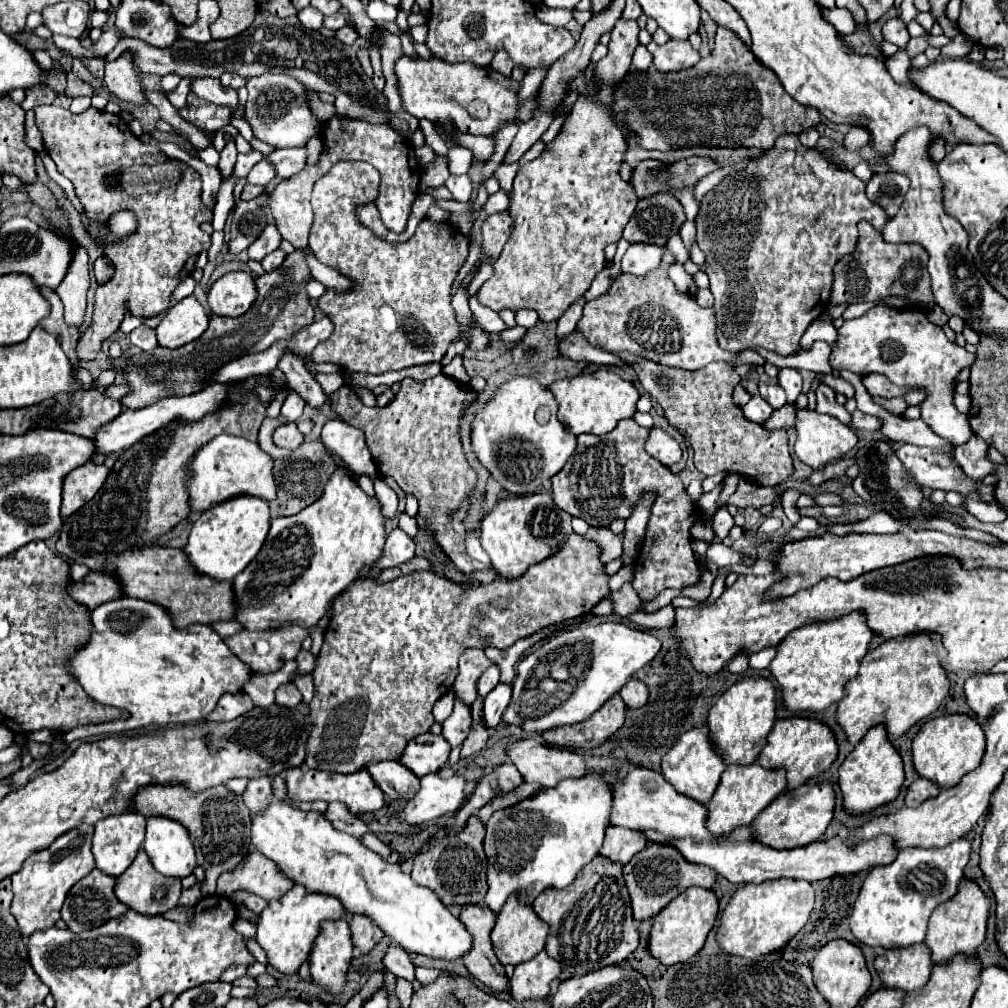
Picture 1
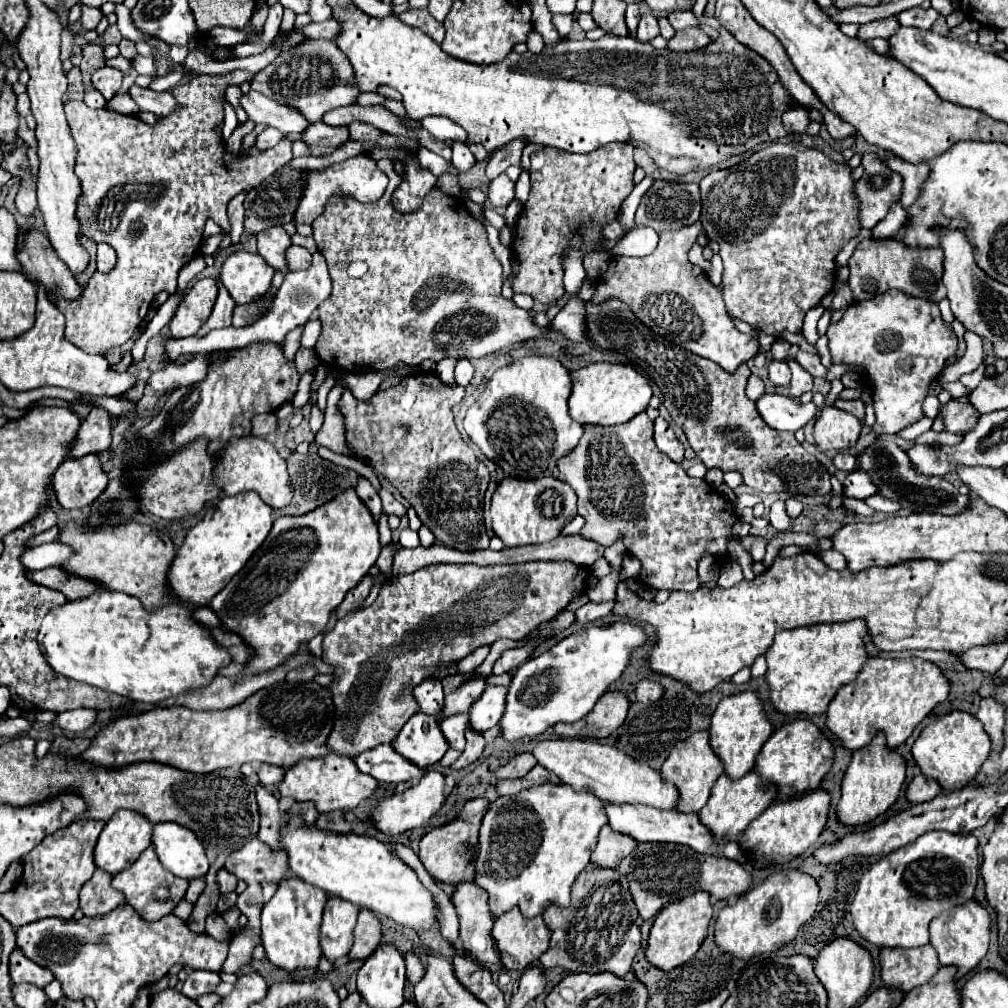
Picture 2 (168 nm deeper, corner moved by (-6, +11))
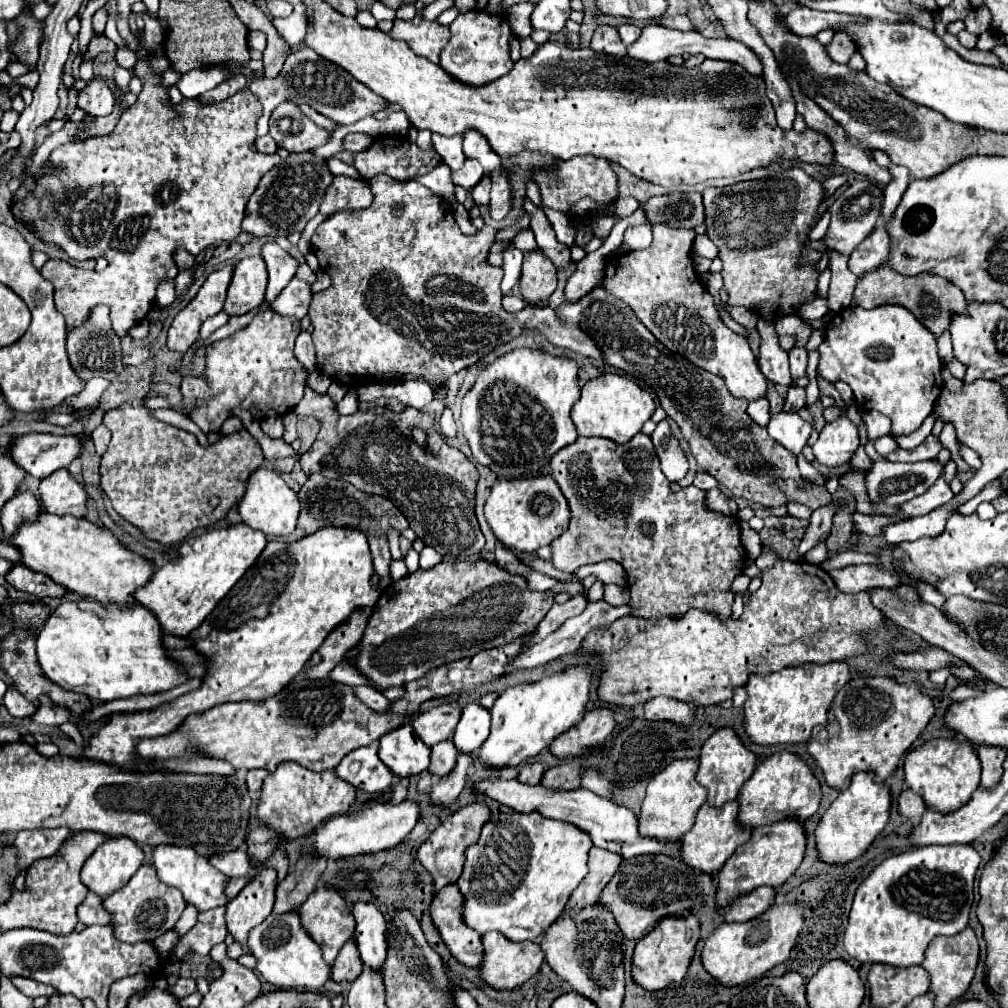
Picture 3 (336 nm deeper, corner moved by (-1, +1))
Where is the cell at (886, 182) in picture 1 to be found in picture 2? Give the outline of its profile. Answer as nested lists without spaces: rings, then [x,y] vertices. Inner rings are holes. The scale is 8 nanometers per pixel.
[[[866,153],[862,157],[864,175],[856,183],[856,197],[860,199],[860,225],[872,229],[882,221],[890,207],[902,197],[902,175],[890,171],[890,167],[876,157]]]

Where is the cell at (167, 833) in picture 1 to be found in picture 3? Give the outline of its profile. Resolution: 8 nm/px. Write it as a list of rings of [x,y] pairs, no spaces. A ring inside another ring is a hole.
[[[157,845],[155,847],[155,869],[163,883],[179,889],[183,893],[183,899],[197,907],[197,911],[209,911],[215,907],[225,907],[229,903],[229,897],[225,895],[225,887],[229,883],[229,877],[225,877],[221,871],[217,871],[205,857],[197,855],[189,847],[173,847],[173,845]]]

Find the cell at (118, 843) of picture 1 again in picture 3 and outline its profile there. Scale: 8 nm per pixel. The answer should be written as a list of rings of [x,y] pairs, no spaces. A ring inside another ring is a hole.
[[[113,837],[103,843],[83,865],[81,883],[107,897],[121,889],[143,863],[143,851],[127,837]]]

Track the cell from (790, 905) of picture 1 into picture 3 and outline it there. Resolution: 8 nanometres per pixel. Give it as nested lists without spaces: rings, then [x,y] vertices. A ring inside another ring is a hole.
[[[797,903],[773,905],[769,911],[747,923],[721,923],[707,937],[701,953],[701,963],[713,979],[721,981],[721,985],[737,987],[751,979],[763,977],[775,965],[783,963],[789,957],[801,927],[803,927],[803,909]]]

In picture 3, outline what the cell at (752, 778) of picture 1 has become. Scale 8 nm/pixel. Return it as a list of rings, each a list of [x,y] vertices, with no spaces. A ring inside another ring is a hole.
[[[729,801],[721,809],[709,807],[705,803],[699,809],[693,827],[681,839],[681,851],[679,851],[681,861],[685,861],[685,865],[689,865],[691,869],[697,869],[699,873],[707,873],[707,875],[719,873],[721,867],[725,865],[725,861],[735,853],[735,849],[745,845],[751,837],[749,829],[739,829],[737,811],[739,811],[737,801]]]

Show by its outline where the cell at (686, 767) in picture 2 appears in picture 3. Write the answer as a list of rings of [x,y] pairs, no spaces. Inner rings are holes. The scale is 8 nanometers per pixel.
[[[671,761],[657,773],[649,785],[639,811],[639,829],[643,837],[657,837],[661,841],[679,841],[691,829],[699,807],[707,801],[707,789],[695,781],[697,761]]]

